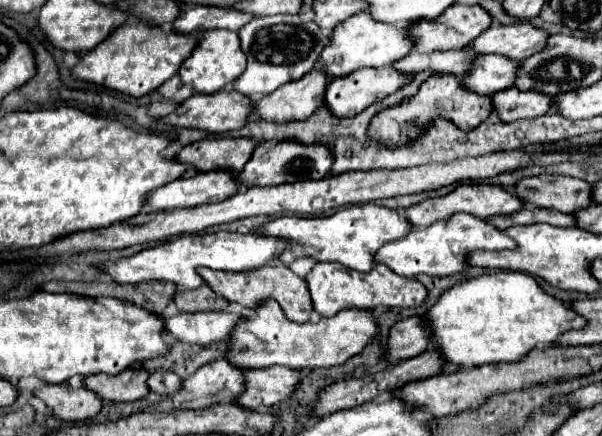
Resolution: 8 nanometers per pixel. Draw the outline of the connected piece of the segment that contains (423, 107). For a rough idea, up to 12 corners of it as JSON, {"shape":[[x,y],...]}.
{"shape":[[454,75],[430,77],[418,95],[380,111],[368,135],[410,143],[436,115],[460,129],[492,113],[492,97]]}

